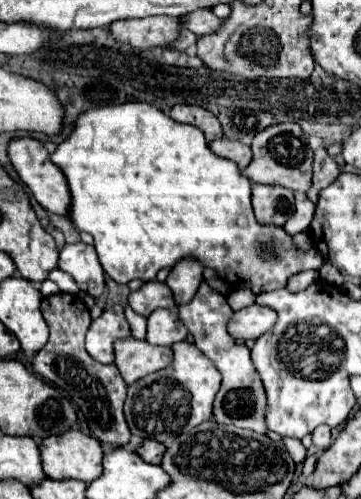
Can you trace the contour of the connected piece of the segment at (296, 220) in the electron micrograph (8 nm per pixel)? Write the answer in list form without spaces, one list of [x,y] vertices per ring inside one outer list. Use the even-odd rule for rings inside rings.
[[[295,192],[295,200],[297,200],[297,210],[291,216],[291,220],[285,222],[285,226],[283,226],[283,230],[289,236],[305,232],[313,220],[313,212],[315,212],[315,204],[303,192]]]

